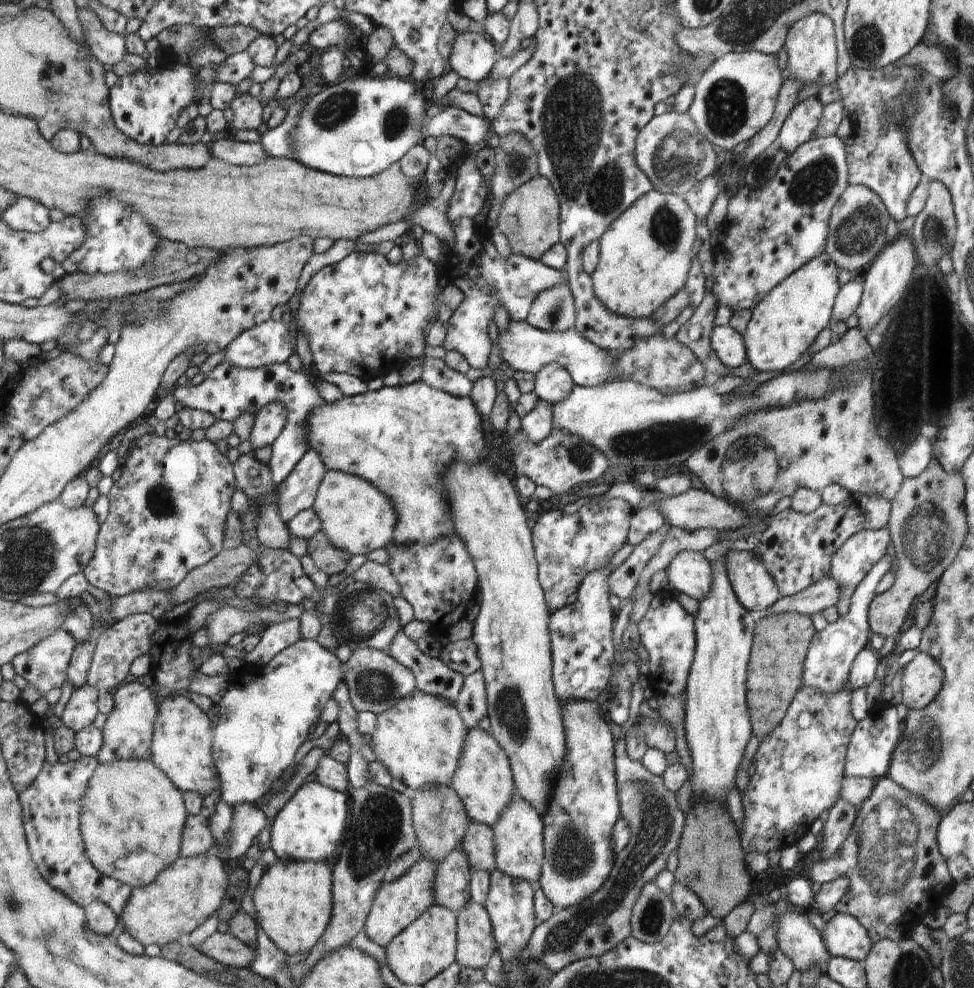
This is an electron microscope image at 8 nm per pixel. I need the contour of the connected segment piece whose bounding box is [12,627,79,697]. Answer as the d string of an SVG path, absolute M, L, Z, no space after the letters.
M64 627L56 631L56 634L48 636L46 640L42 640L32 650L17 656L13 660L13 667L16 673L23 676L29 684L36 686L42 690L44 696L48 696L53 692L54 688L62 688L69 680L69 670L73 663L73 656L78 648L79 642L73 634L70 634Z

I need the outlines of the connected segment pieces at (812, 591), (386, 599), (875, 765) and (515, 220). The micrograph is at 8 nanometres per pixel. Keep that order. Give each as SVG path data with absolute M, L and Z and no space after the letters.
M825 576L812 587L796 595L780 597L772 607L764 611L765 616L782 614L782 612L798 612L802 616L809 616L815 612L824 611L829 606L837 604L841 598L841 589L832 576Z
M358 581L346 585L340 592L331 617L330 626L338 631L340 642L352 651L371 648L386 652L395 634L402 629L393 596Z
M895 706L885 710L869 713L867 717L858 721L854 732L850 736L846 748L844 762L844 776L848 778L870 778L873 781L886 777L892 766L893 752L902 738L902 720L898 718Z
M536 175L506 196L496 220L497 232L502 232L512 253L539 260L559 242L559 202L556 190L547 178Z

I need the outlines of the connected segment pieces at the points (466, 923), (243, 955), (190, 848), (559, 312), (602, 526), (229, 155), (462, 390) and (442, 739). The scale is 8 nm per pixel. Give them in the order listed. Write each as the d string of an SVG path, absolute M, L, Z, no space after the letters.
M472 899L457 913L457 960L461 967L483 969L496 952L488 910Z
M230 931L212 934L201 946L201 951L225 965L248 969L256 958L256 948L234 936Z
M190 815L189 824L184 830L182 857L198 857L208 855L217 838L210 828L210 819L206 816Z
M568 282L541 292L525 321L543 331L564 332L572 329L577 322L577 307L576 297Z
M611 498L599 503L583 505L573 514L563 513L561 508L540 515L534 522L533 545L540 565L540 581L545 591L549 607L557 611L568 604L568 596L578 590L590 572L611 566L616 555L627 542L628 532L632 531L635 512L622 498Z
M220 136L211 143L211 149L214 157L245 167L260 164L270 157L266 149L262 148L260 141L249 143L236 138L230 140Z
M422 356L420 366L422 366L420 382L456 397L470 396L474 383L468 379L467 375L452 370L443 359Z
M416 689L376 718L376 728L370 736L371 748L393 779L416 791L428 784L450 785L468 730L455 704Z

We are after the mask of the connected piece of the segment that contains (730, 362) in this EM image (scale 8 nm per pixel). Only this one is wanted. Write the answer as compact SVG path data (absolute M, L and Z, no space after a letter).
M730 325L713 328L712 344L720 359L729 369L742 366L748 362L748 349L744 336Z

